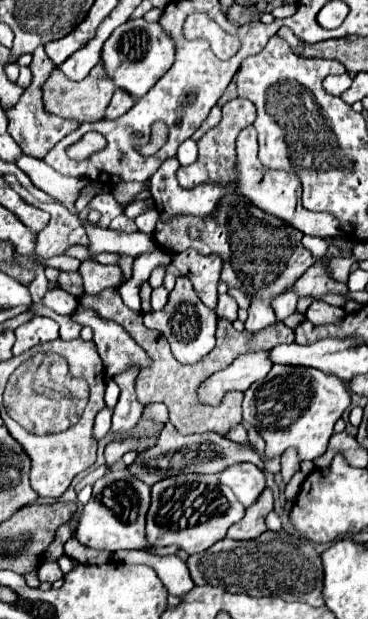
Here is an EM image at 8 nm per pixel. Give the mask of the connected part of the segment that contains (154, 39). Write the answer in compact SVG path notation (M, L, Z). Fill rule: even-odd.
M129 19L125 25L117 27L101 51L101 63L109 79L135 99L141 99L169 71L173 57L173 39L163 33L159 23L147 23L145 19Z

